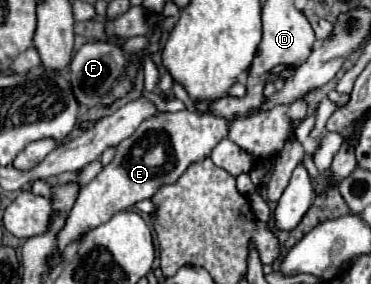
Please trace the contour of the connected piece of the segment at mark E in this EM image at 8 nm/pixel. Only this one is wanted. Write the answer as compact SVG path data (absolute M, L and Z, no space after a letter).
M188 110L176 114L158 114L142 122L142 126L138 126L138 130L130 138L122 140L116 146L114 160L80 190L70 214L66 216L66 226L62 226L62 234L58 234L58 254L62 252L62 246L66 246L66 242L74 242L74 238L82 238L86 230L108 222L110 214L128 210L136 202L152 198L160 186L176 182L188 166L206 160L212 148L220 140L224 140L226 134L226 120L210 114L198 116Z

